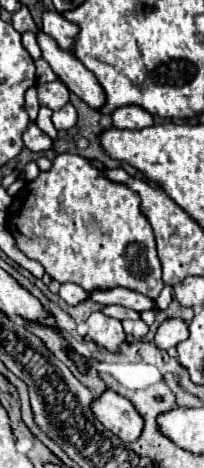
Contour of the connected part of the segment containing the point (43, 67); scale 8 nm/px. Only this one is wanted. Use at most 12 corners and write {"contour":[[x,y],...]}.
{"contour":[[42,57],[35,61],[38,83],[57,79]]}

